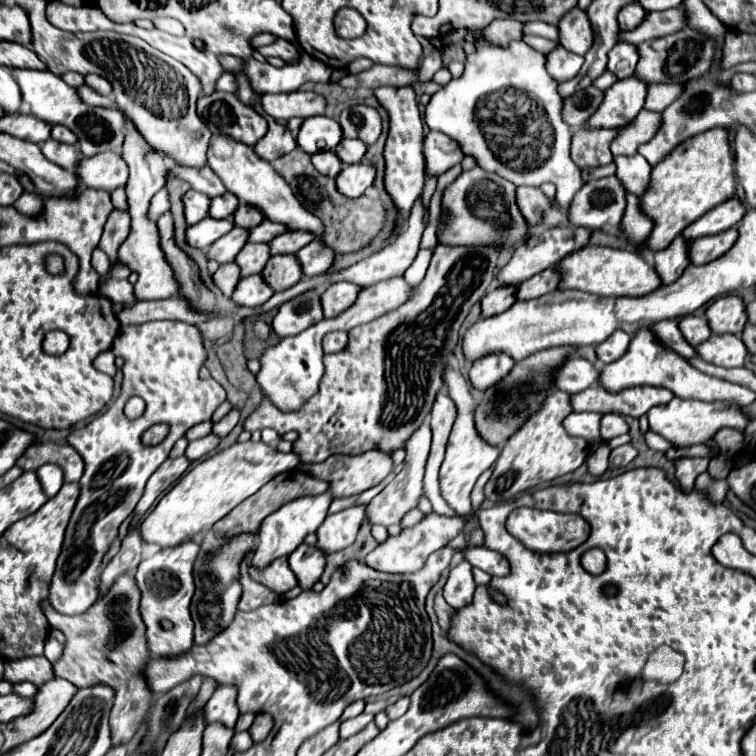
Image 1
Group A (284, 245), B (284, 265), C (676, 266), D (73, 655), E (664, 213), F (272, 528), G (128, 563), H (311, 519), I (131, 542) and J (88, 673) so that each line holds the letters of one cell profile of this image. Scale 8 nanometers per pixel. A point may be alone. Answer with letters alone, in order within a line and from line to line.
A
B
C
D J
E
F H
G I

